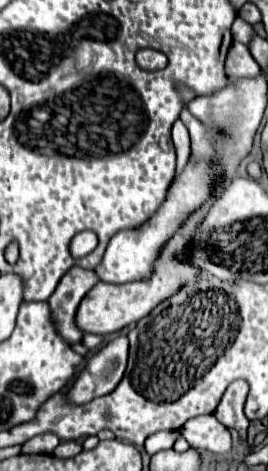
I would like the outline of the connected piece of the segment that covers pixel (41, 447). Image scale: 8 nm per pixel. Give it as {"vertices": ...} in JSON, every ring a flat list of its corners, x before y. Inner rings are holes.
{"vertices":[[42,433,42,435,36,435,30,441,26,441,22,447,22,453,52,453,58,443,60,443,58,435]]}

